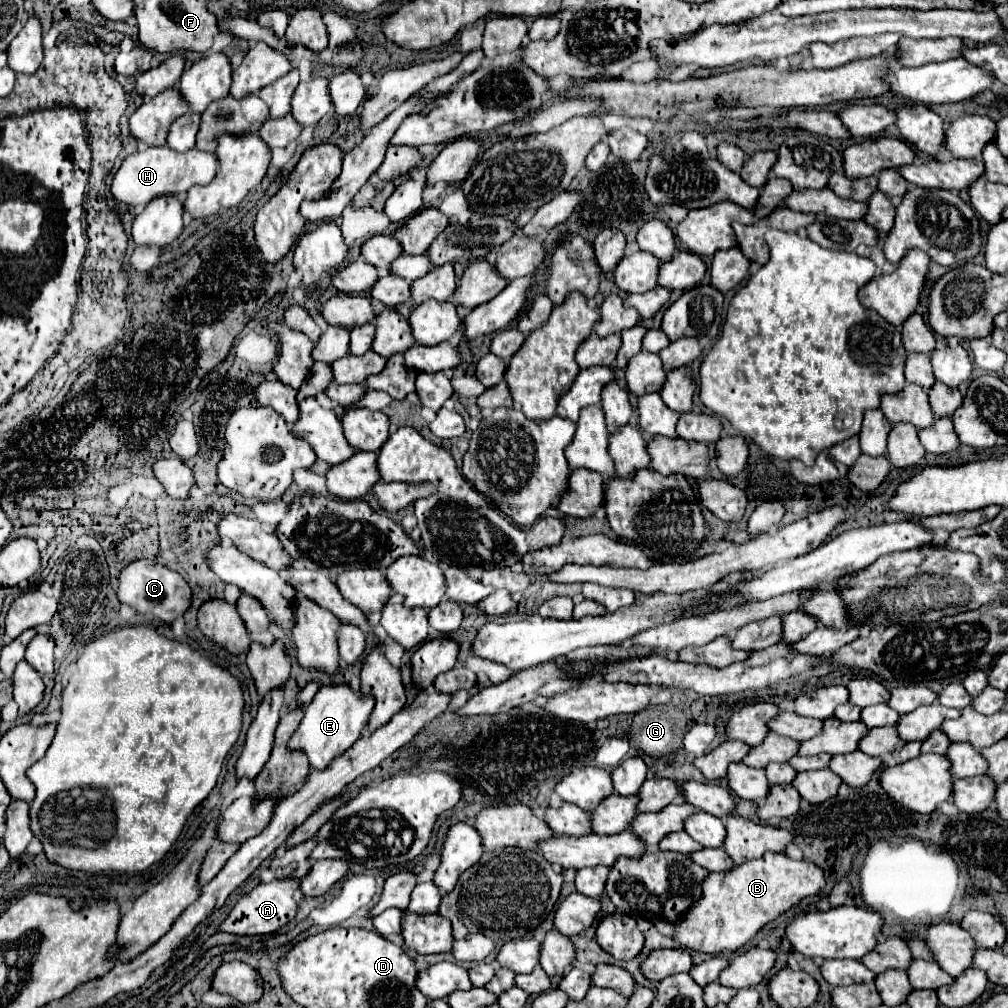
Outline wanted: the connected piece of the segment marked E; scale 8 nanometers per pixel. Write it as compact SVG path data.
M322 686L314 700L304 708L304 718L288 742L290 750L302 750L308 756L308 762L314 770L324 770L330 766L338 754L344 754L362 734L362 728L368 724L368 718L374 710L374 698L362 698L358 692L352 692L350 686Z

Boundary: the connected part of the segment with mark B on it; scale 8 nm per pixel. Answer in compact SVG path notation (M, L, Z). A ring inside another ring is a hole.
M764 854L762 858L744 862L740 866L736 866L730 872L712 872L706 880L704 880L704 896L688 910L686 918L682 922L676 924L676 934L674 938L690 950L700 950L704 954L730 954L740 950L742 946L746 946L768 922L776 920L778 916L782 916L784 912L788 912L790 908L798 906L800 900L808 898L808 896L816 896L822 892L822 888L826 886L824 880L824 872L822 868L818 868L816 864L802 860L790 860L784 854Z

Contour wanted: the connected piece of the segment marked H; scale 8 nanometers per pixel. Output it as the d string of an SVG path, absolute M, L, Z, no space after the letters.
M150 146L128 156L112 180L112 196L118 204L126 206L146 206L150 200L166 194L180 196L190 190L190 186L206 186L216 176L218 160L210 152L192 148L184 154L170 150L168 146Z

